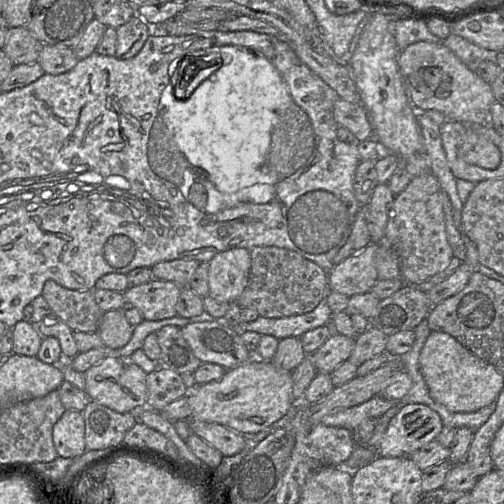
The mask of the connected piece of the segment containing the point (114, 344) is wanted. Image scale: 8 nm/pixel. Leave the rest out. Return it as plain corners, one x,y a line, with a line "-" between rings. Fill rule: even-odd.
122,310
103,313
97,333
109,352
117,352
131,339
134,331

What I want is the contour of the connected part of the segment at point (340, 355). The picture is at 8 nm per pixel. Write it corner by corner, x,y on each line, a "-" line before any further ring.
337,333
331,335
310,355
311,361
318,372
331,374
341,363
349,359
354,347
355,338

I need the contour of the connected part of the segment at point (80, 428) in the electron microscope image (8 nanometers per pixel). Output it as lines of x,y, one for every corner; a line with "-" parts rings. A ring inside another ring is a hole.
66,410
53,427
53,442
60,457
76,459
86,452
82,411

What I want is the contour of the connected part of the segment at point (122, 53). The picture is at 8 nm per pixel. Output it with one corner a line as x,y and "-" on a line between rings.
136,13
127,23
116,29
117,46
115,57
119,59
134,57
142,49
153,30
153,27

